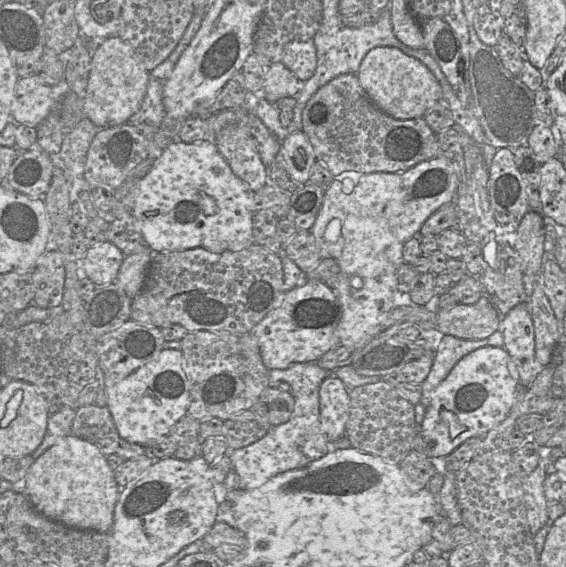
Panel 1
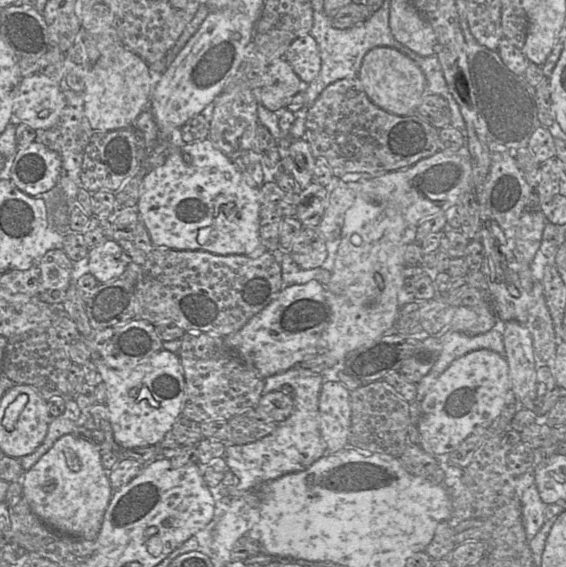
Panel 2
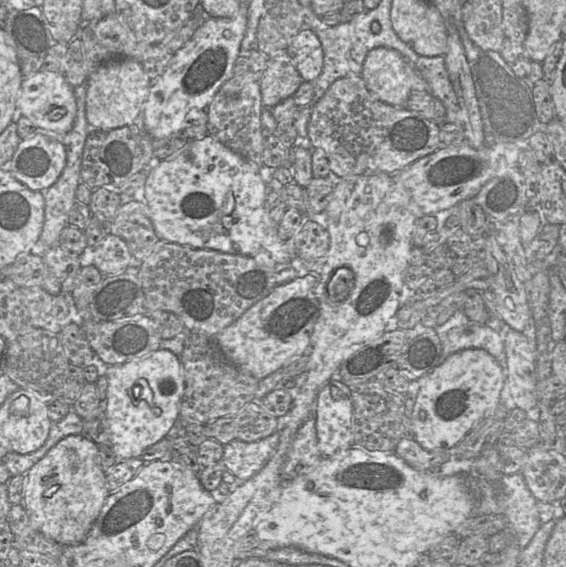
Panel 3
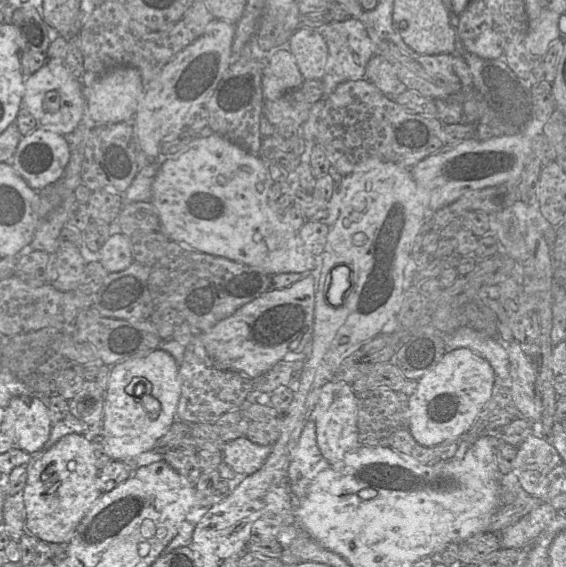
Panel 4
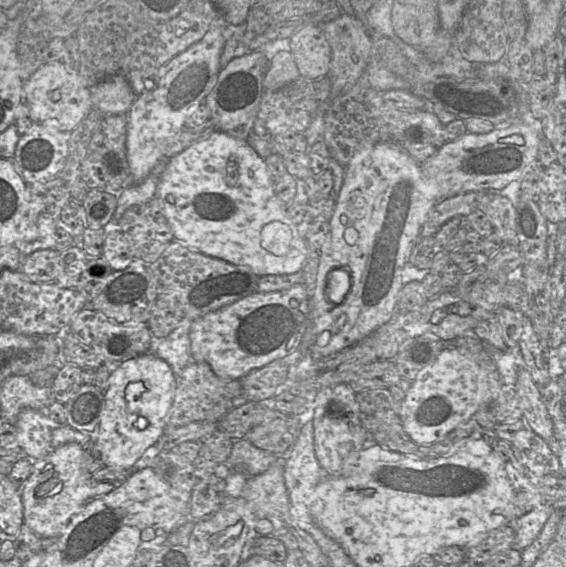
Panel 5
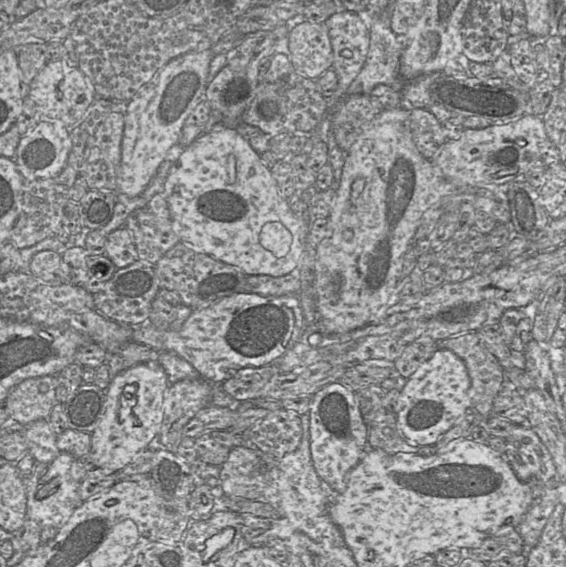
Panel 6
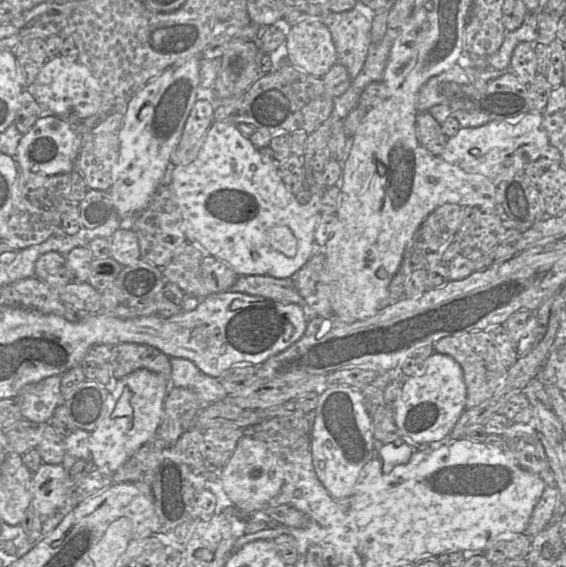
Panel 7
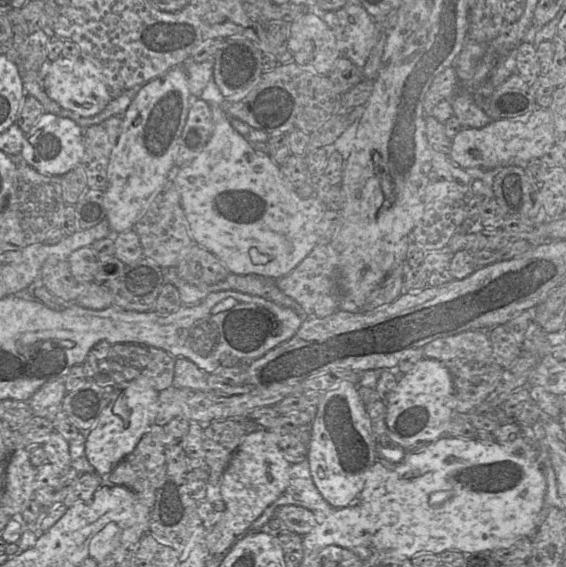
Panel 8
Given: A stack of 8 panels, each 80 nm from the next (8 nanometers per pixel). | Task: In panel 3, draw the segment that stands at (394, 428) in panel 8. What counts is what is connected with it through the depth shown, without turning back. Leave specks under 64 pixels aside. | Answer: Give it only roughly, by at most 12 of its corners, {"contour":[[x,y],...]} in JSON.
{"contour":[[483,349],[426,376],[411,414],[425,450],[452,449],[501,403]]}

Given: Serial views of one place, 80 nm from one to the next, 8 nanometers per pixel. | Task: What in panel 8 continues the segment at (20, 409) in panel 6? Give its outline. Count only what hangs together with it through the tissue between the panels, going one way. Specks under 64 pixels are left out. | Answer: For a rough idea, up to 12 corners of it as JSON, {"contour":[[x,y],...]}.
{"contour":[[65,377],[42,385],[27,402],[53,422],[66,393]]}

